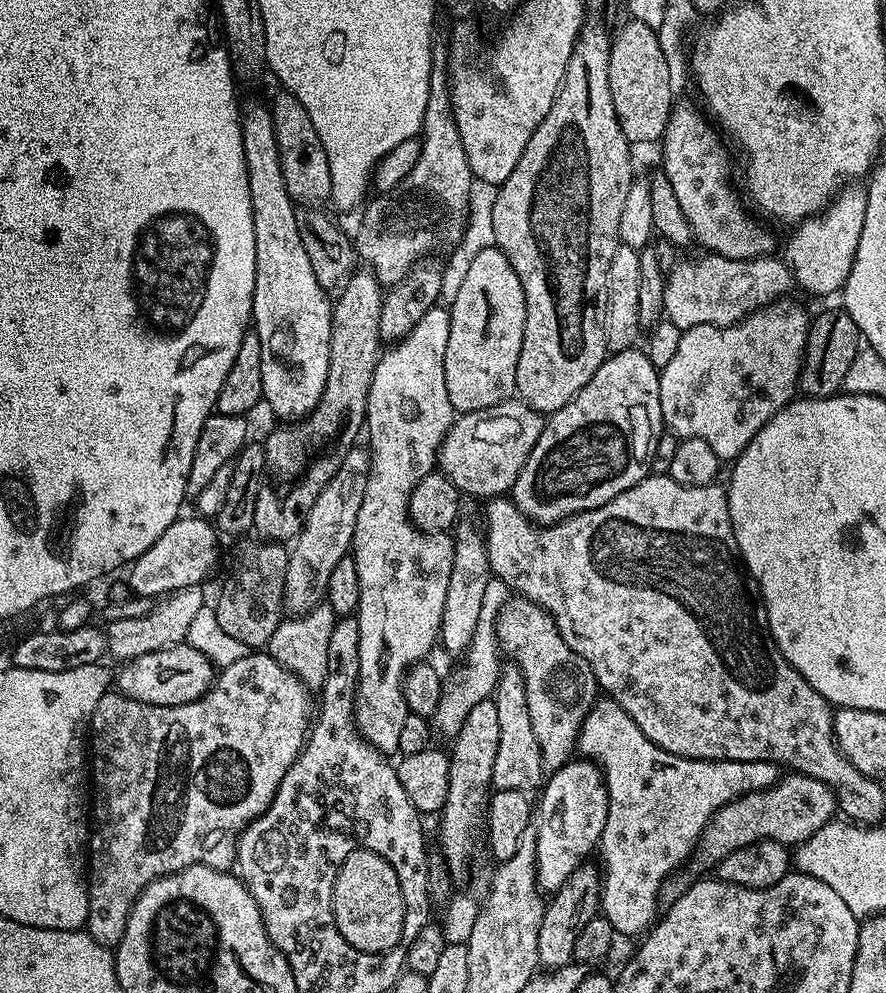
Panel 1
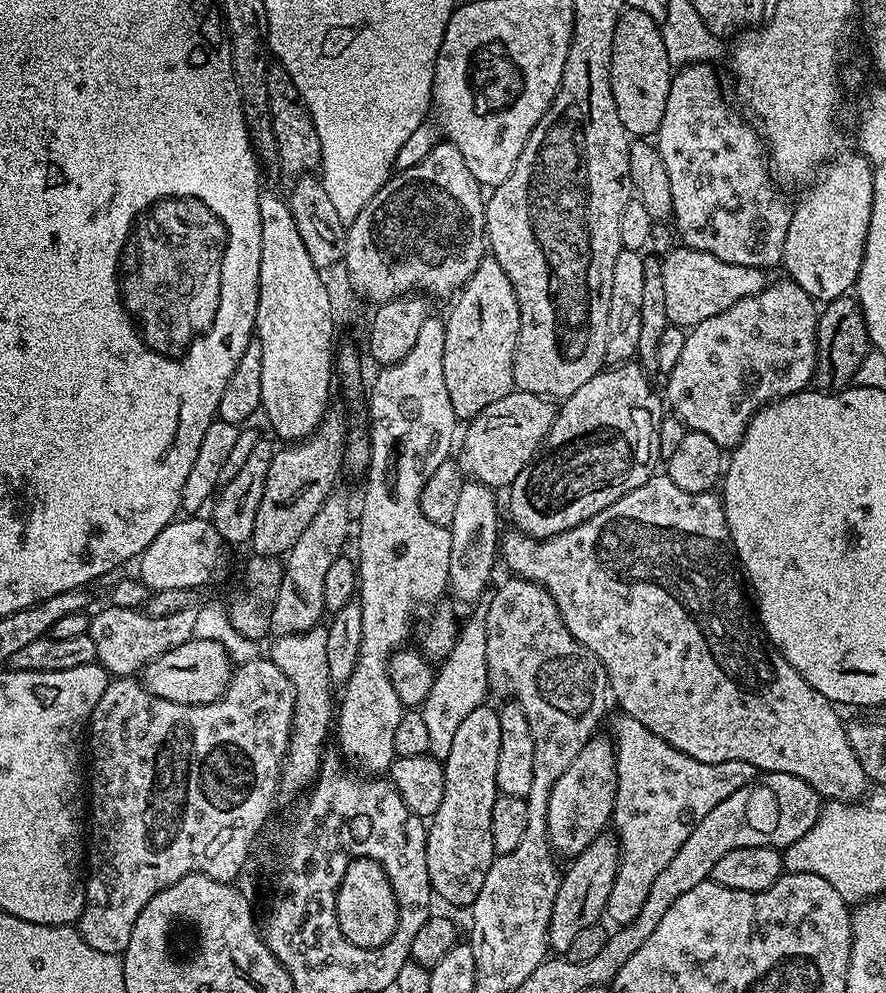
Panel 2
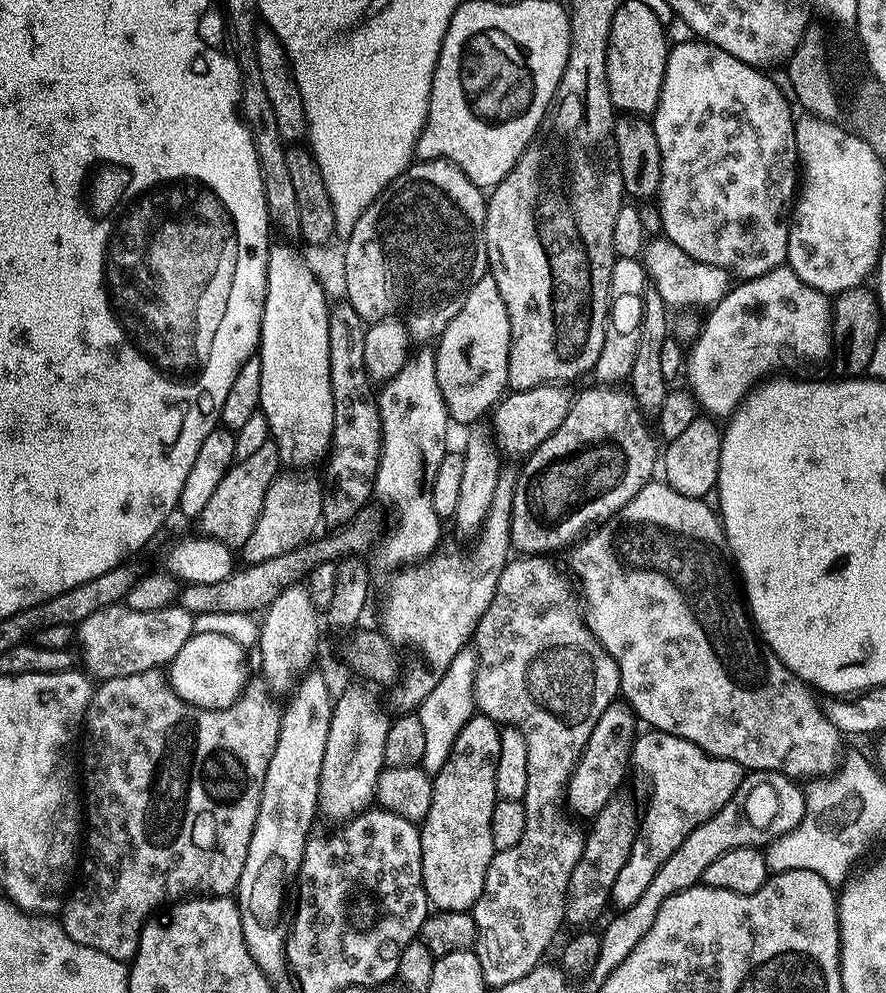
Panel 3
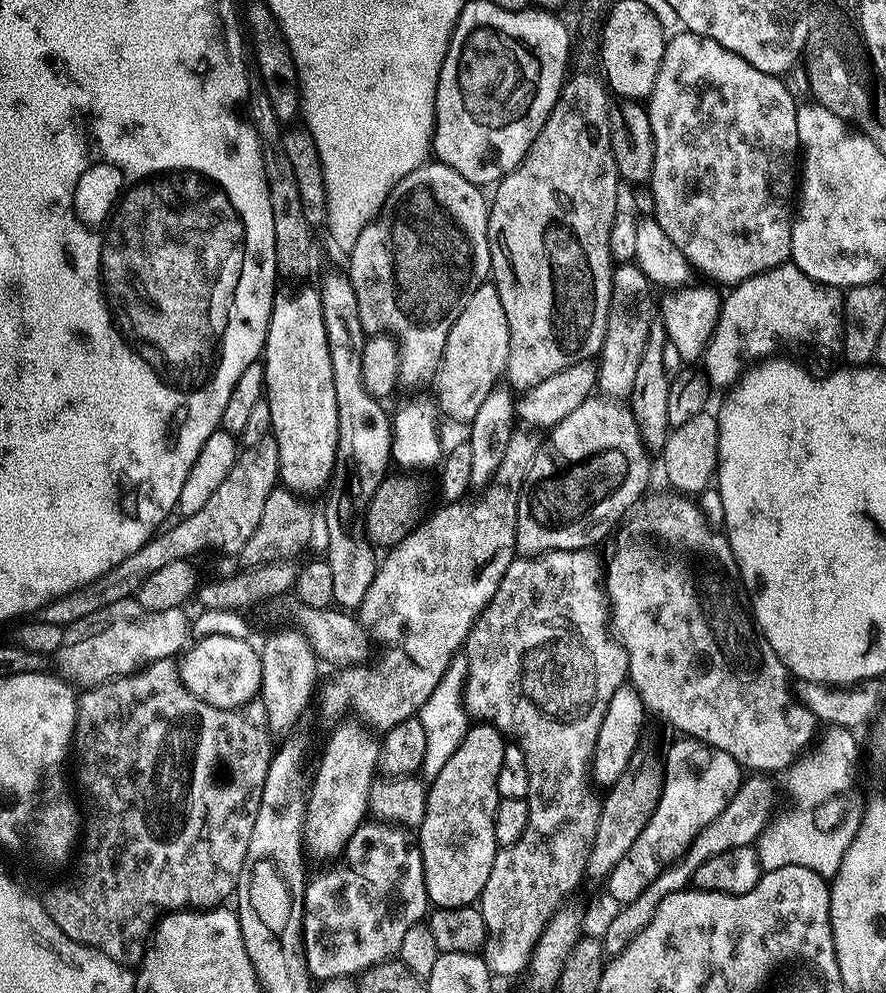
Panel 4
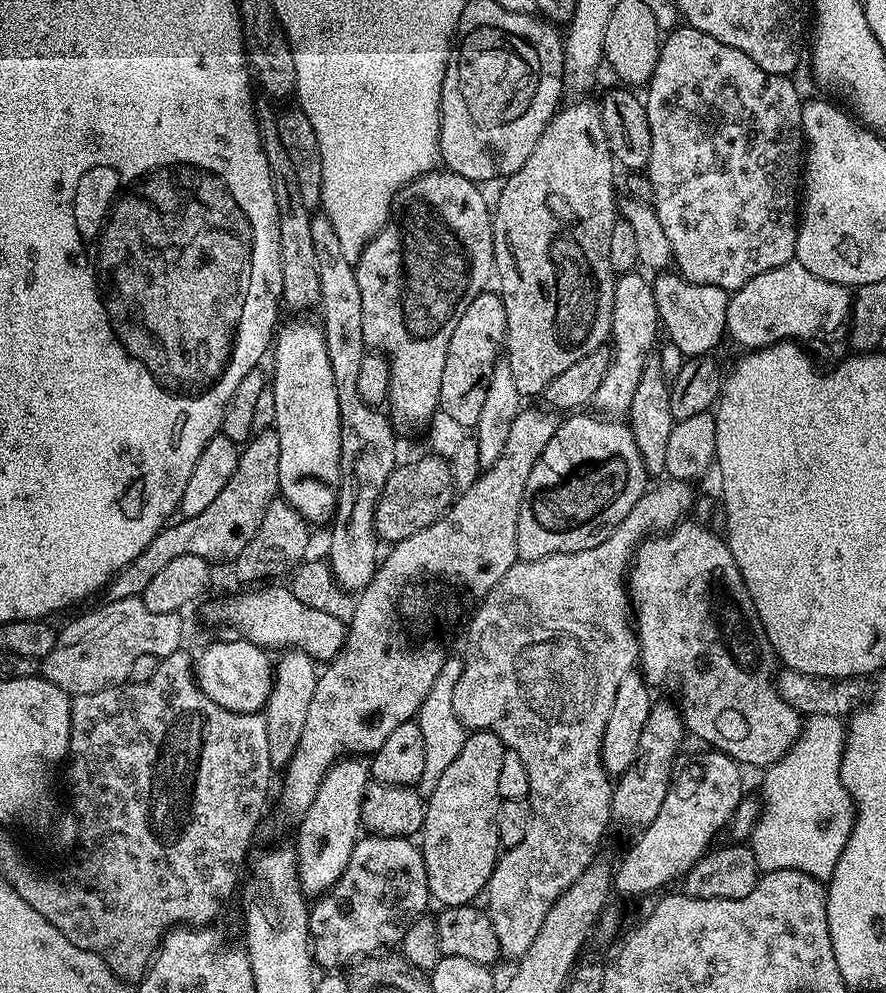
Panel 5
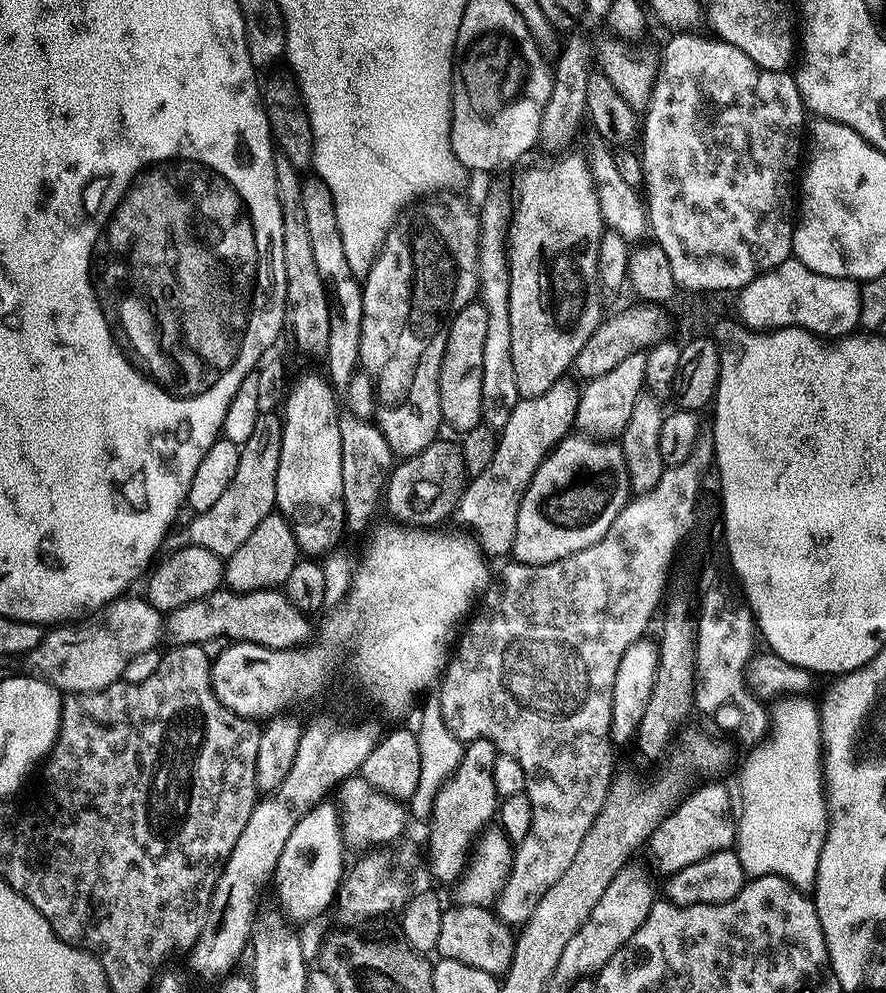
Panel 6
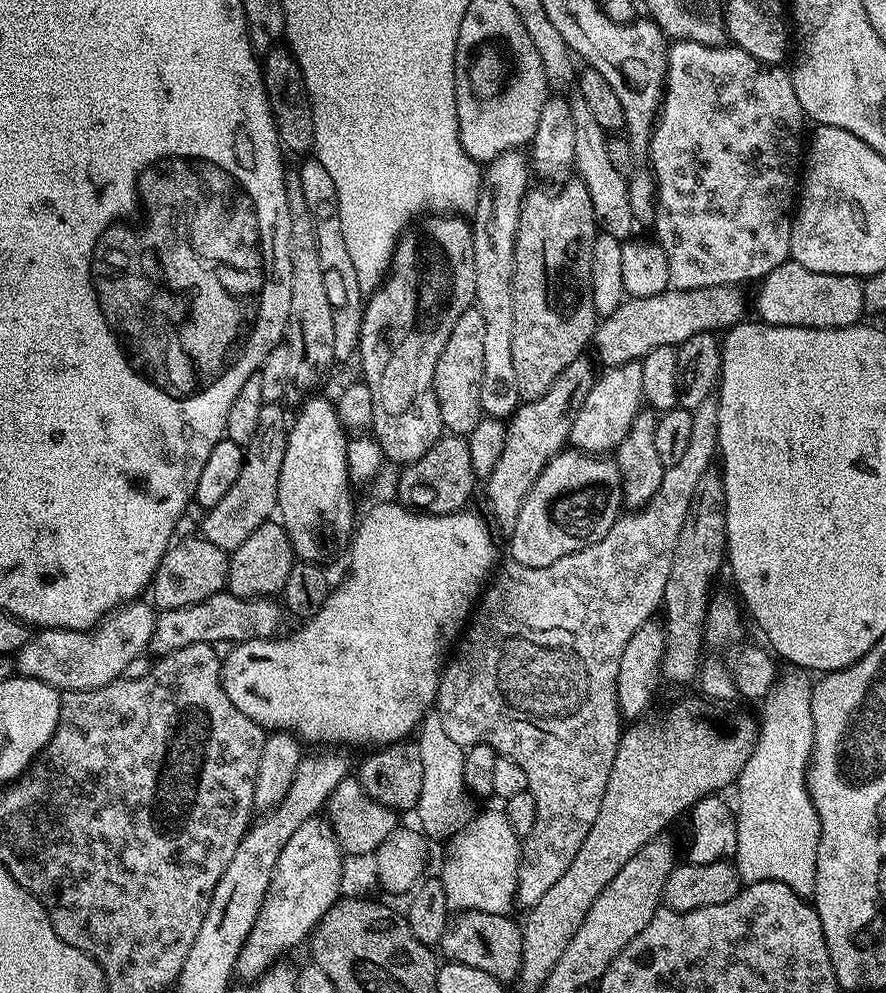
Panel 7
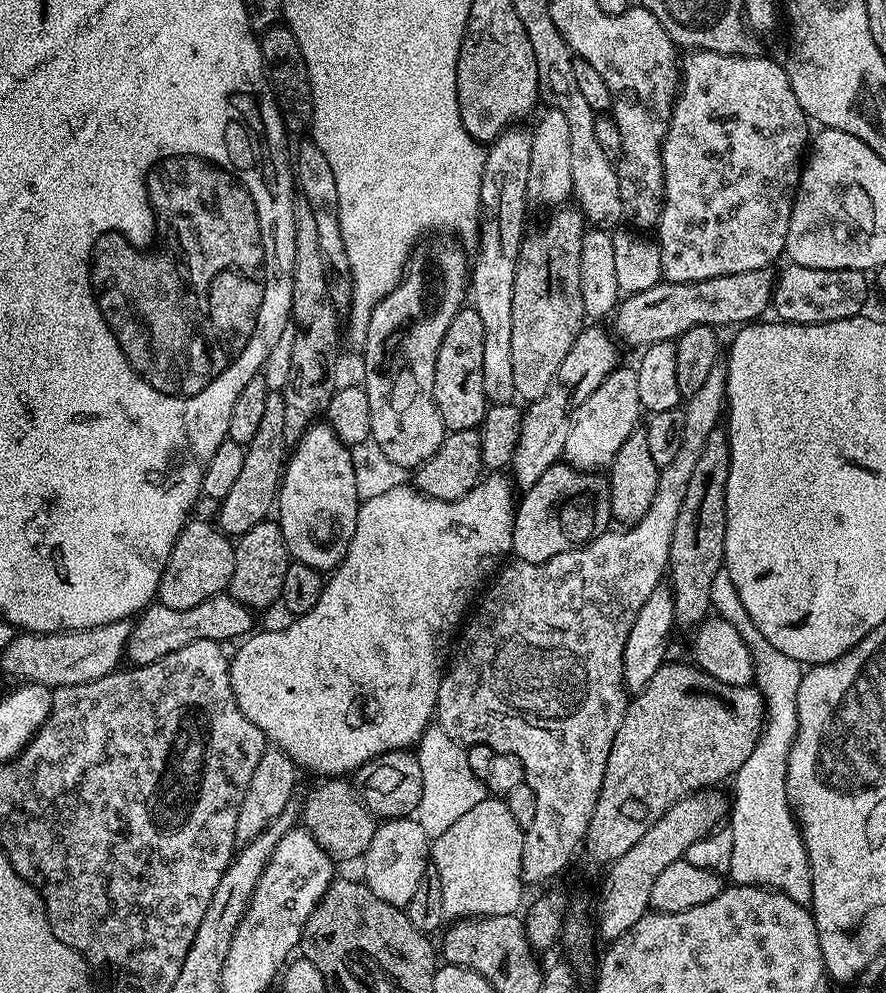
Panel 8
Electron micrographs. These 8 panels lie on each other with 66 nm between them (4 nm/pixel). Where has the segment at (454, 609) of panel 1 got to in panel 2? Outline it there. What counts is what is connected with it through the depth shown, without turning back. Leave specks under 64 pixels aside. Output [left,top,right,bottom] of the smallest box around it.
[447,479,502,606]

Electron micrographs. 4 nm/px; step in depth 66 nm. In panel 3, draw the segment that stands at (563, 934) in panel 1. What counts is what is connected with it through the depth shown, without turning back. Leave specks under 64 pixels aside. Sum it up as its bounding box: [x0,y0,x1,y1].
[564,798,638,925]

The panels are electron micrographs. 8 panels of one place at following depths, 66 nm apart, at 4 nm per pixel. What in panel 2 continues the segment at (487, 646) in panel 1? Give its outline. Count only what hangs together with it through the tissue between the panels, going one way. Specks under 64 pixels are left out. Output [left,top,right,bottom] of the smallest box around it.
[420,595,491,761]

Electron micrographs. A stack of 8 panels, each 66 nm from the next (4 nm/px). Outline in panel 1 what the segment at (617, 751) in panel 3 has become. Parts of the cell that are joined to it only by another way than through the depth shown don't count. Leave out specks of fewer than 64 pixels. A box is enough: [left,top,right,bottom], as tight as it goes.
[534,758,608,894]

